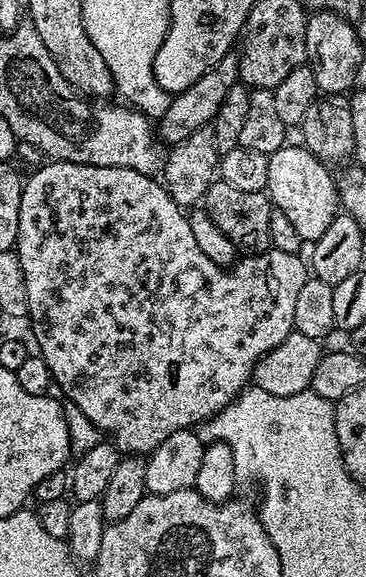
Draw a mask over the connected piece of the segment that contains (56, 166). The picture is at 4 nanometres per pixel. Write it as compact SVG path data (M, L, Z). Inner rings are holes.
M51 160L46 164L50 165L40 166L31 177L25 178L16 246L20 268L24 270L24 287L28 287L28 321L38 325L34 329L34 337L38 340L37 352L47 361L53 384L66 392L65 400L76 403L98 430L110 432L109 440L119 454L149 455L164 443L164 439L168 439L168 435L191 428L195 424L193 421L202 421L205 417L210 419L221 413L251 384L259 359L284 343L289 333L294 332L296 298L308 276L307 262L299 254L271 247L264 253L243 256L229 268L217 265L204 255L204 251L200 251L183 206L174 202L165 184L151 174L124 167L77 165L67 161Z

